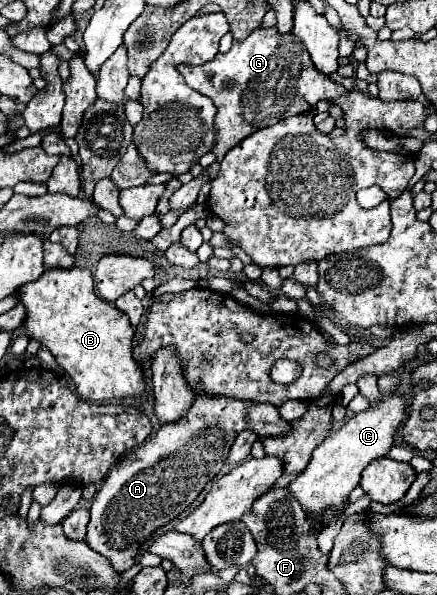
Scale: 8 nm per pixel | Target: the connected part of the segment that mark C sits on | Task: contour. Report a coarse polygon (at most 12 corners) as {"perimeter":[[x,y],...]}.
{"perimeter":[[387,394],[315,448],[287,486],[311,520],[387,456],[409,398]]}

